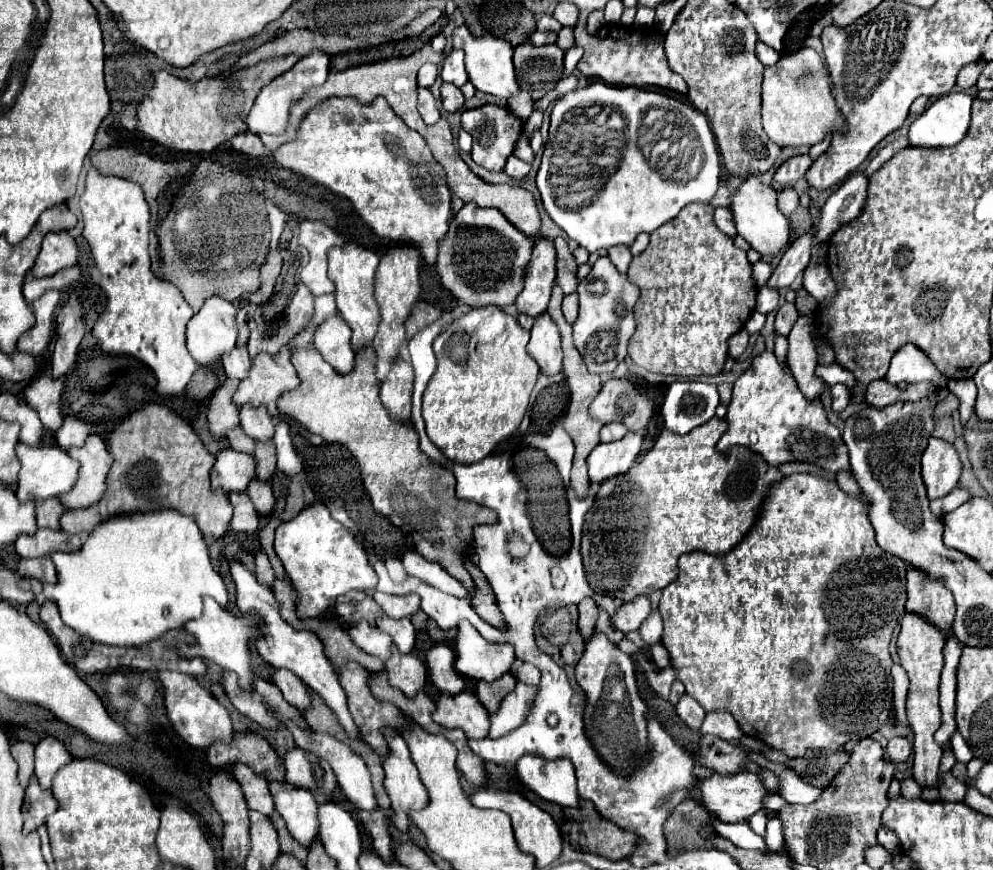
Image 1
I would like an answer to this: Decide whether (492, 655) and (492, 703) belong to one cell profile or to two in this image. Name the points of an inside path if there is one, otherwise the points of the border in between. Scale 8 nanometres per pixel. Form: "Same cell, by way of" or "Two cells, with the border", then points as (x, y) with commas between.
Two cells, with the border (478, 680), (485, 680), (491, 682), (495, 679), (500, 679), (505, 673), (510, 672)

